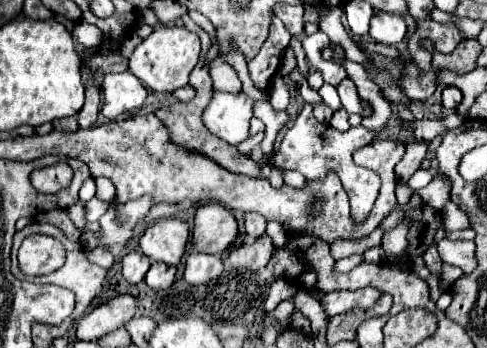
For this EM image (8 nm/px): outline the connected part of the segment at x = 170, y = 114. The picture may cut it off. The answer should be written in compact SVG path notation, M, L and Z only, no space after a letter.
M182 16L182 20L184 20L184 26L186 26L188 30L196 32L196 34L200 36L200 40L202 40L200 62L198 62L198 66L192 70L190 82L188 82L188 84L190 84L194 90L198 90L198 92L196 92L196 96L194 96L192 100L188 100L188 102L172 102L172 104L160 106L158 110L154 110L154 114L156 114L158 120L168 128L168 134L170 134L170 142L172 142L172 144L182 146L182 148L186 148L186 150L190 150L190 152L202 154L202 156L206 156L206 158L212 158L216 164L220 164L220 166L226 168L228 172L238 172L238 174L248 174L248 176L262 176L262 174L260 174L260 166L258 166L250 156L240 154L240 152L236 150L236 146L232 146L232 144L224 142L222 138L216 138L214 134L208 134L208 130L204 130L204 124L200 122L200 110L204 110L204 104L208 104L208 98L210 98L210 94L212 94L212 92L210 92L210 90L212 90L212 78L210 78L210 74L208 74L210 62L206 60L206 52L208 52L208 48L210 48L210 36L208 36L208 32L204 32L198 24L194 24L194 22L190 20L190 16Z

